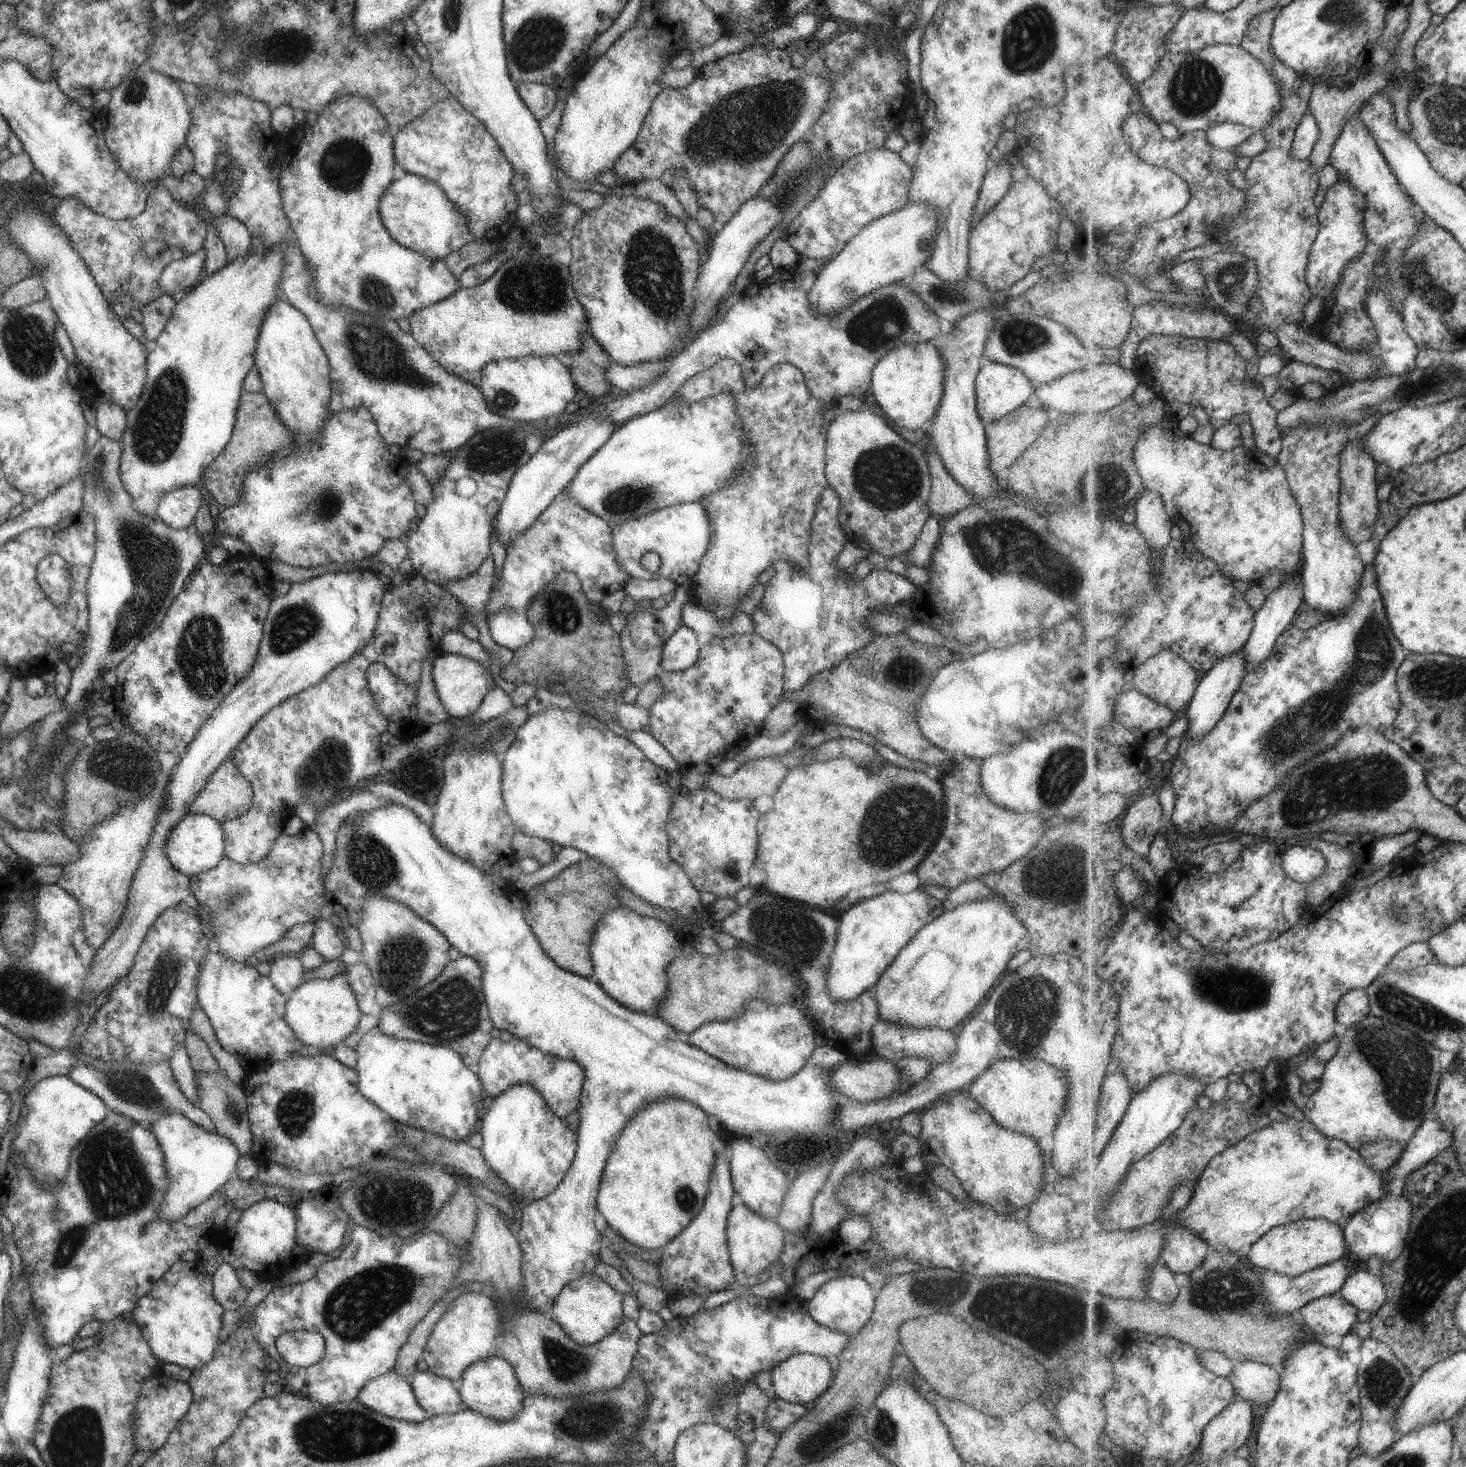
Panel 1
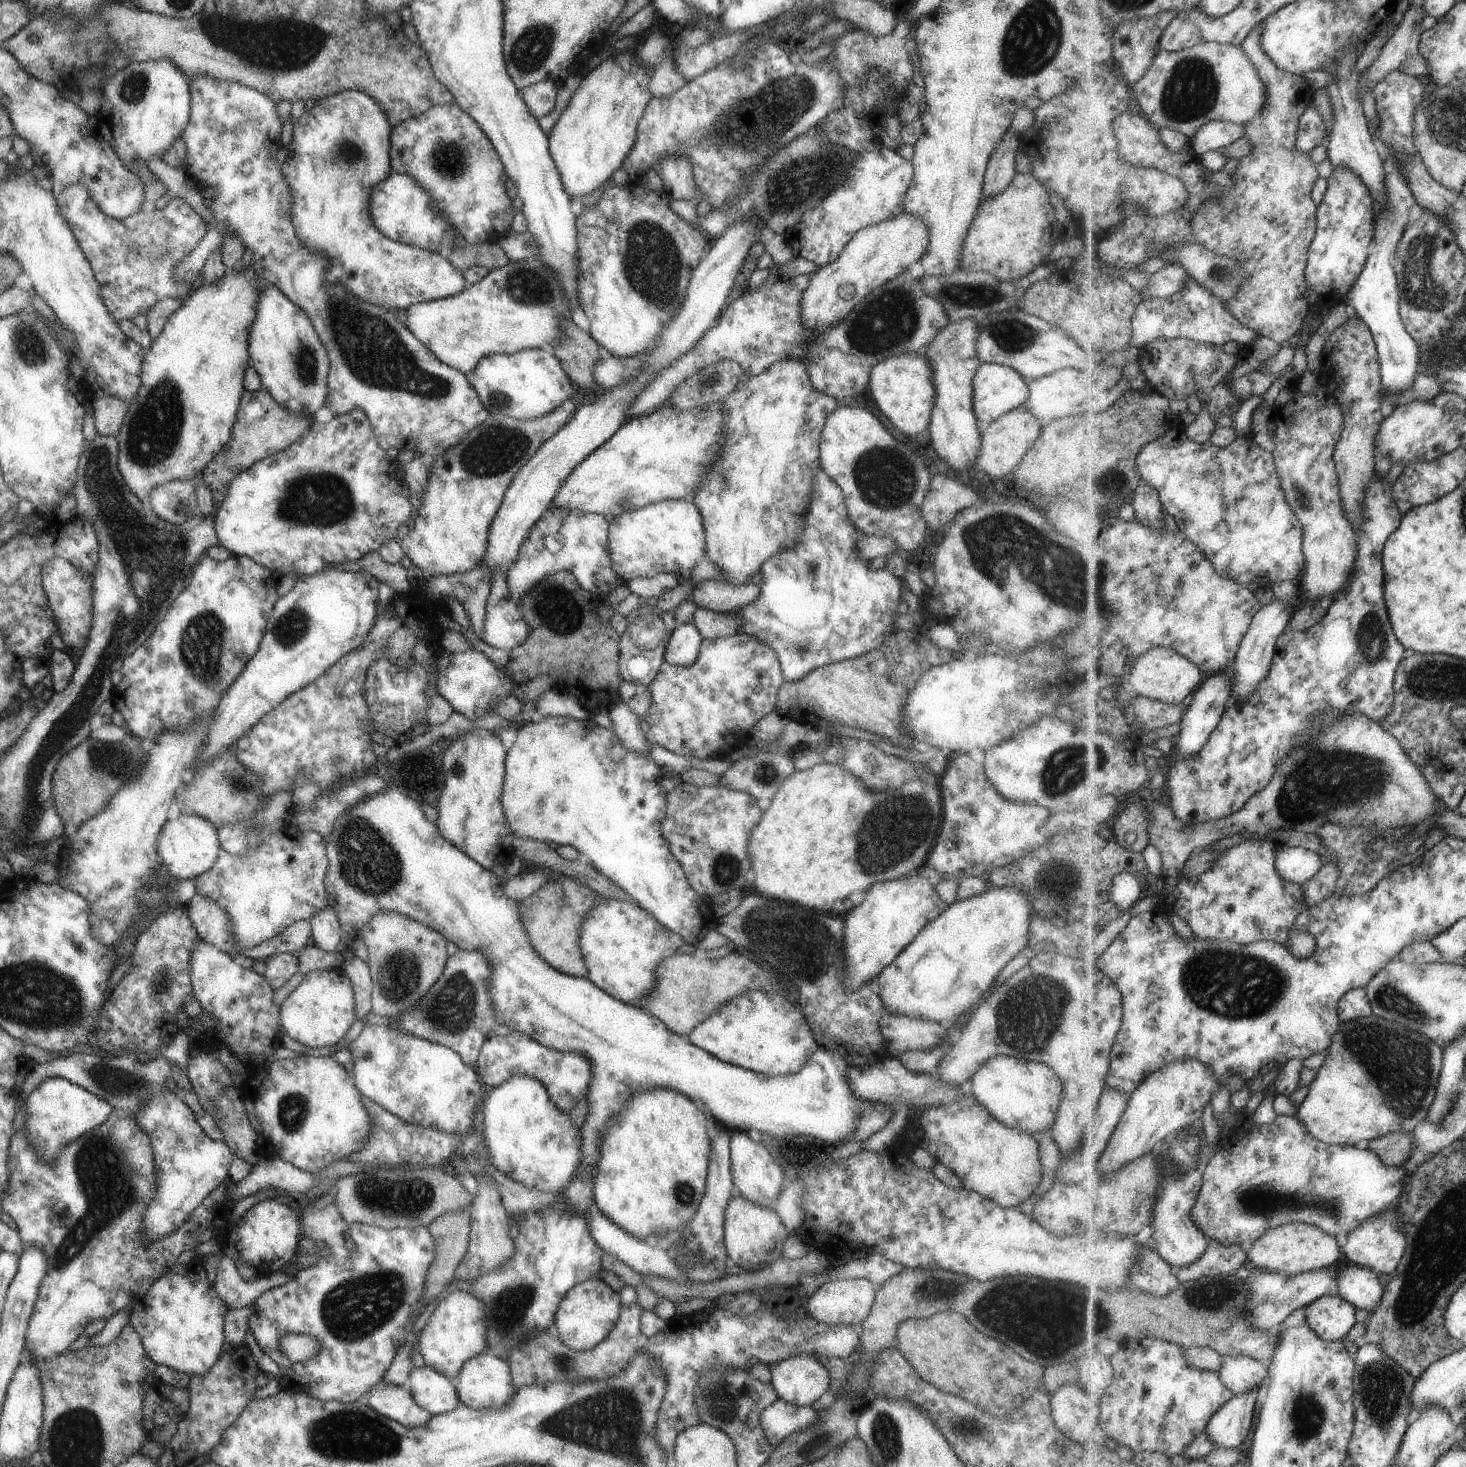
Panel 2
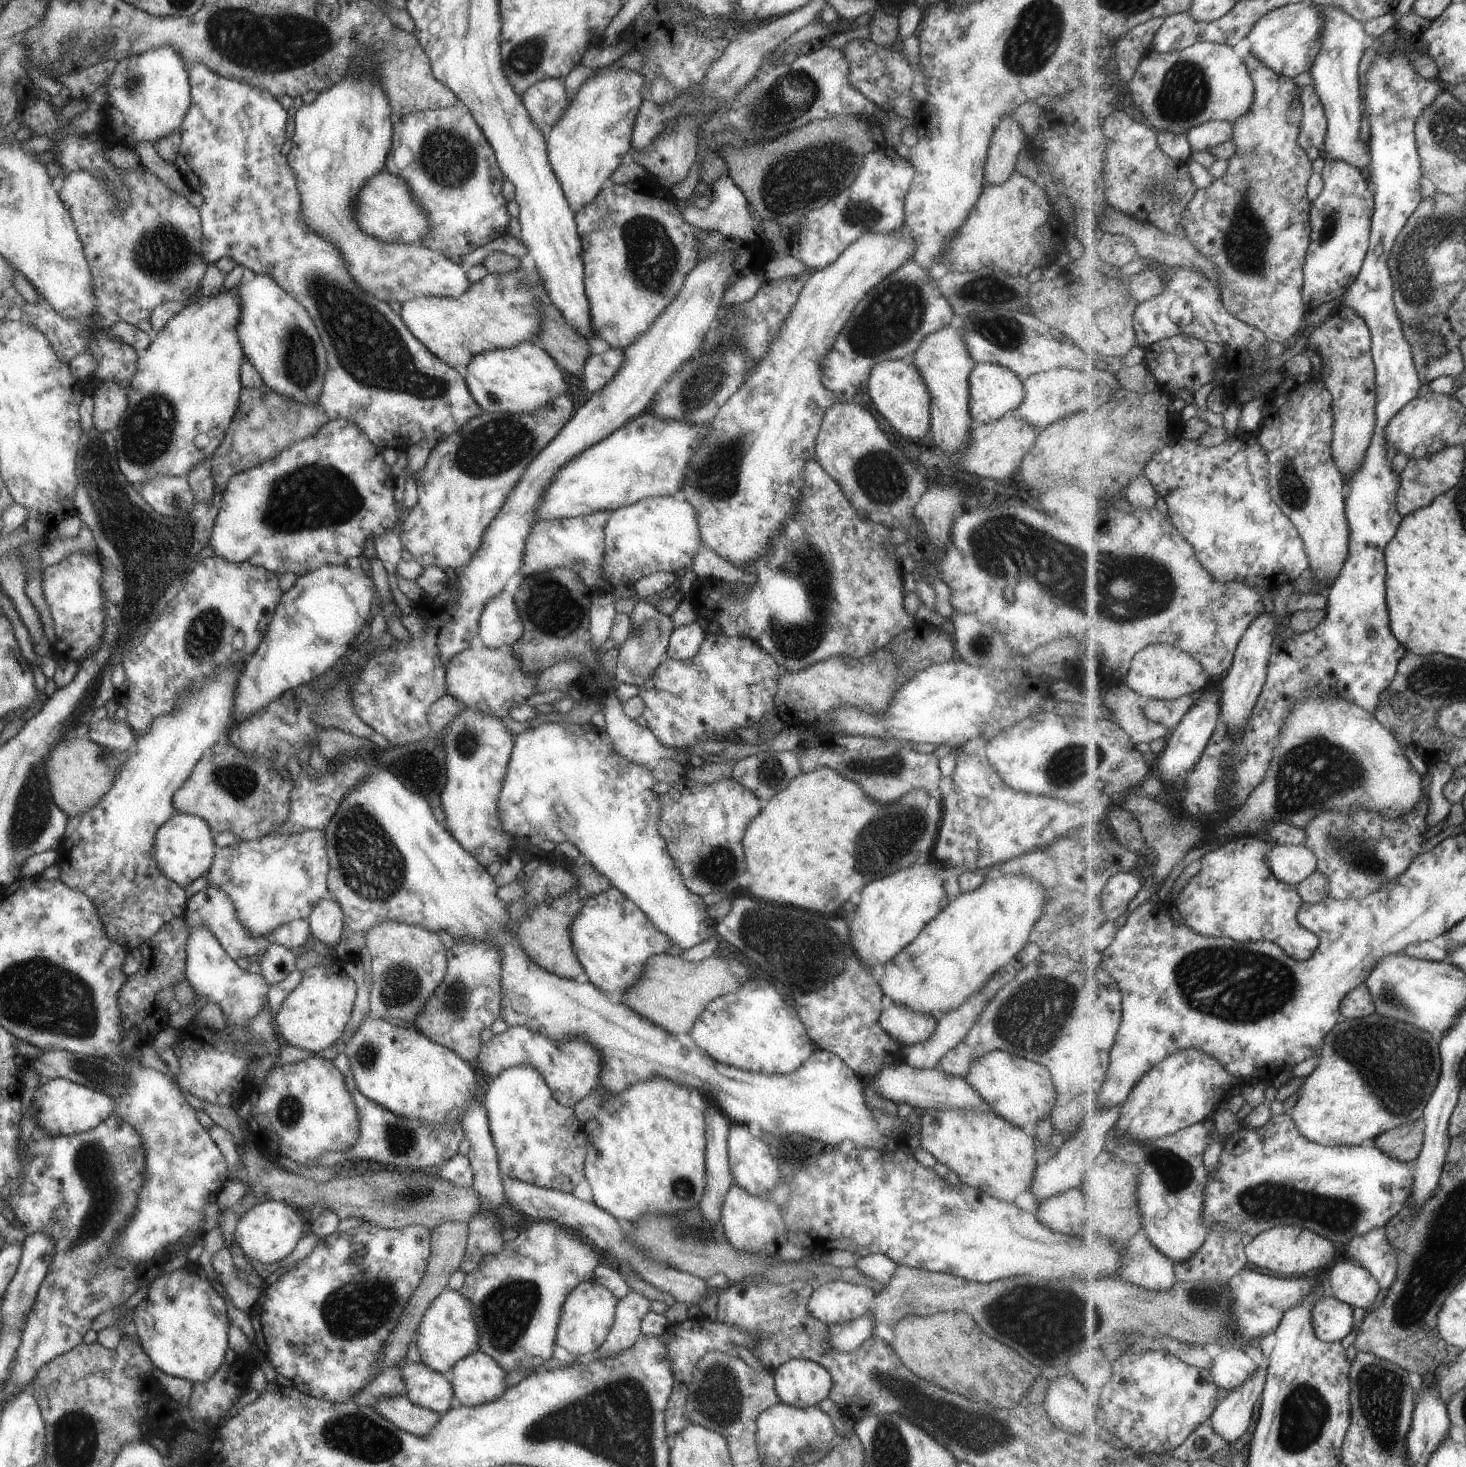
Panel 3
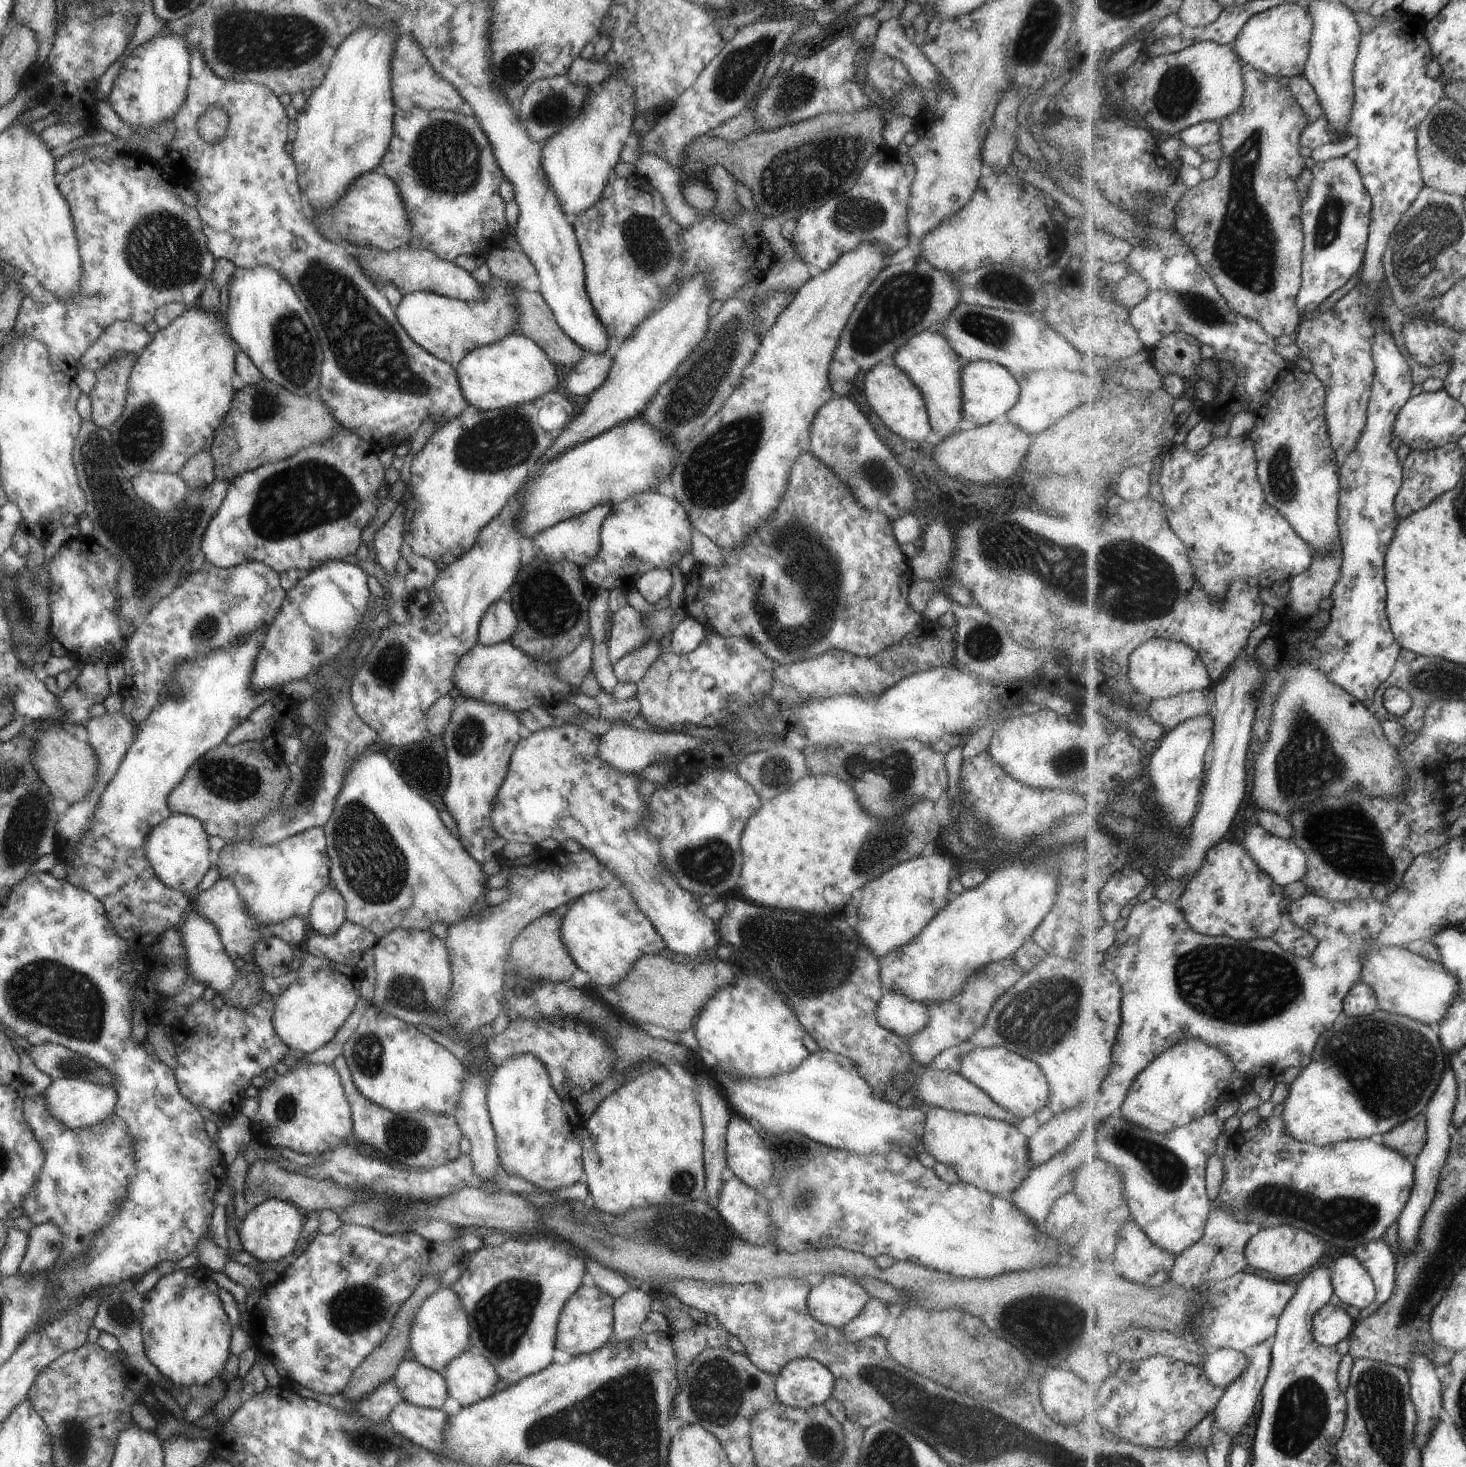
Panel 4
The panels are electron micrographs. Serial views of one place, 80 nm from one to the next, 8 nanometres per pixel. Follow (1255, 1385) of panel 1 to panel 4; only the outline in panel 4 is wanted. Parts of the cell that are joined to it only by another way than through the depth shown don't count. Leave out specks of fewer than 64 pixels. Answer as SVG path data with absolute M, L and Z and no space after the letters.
M1219 1349L1207 1355L1201 1365L1213 1384L1226 1389L1231 1386L1248 1367L1248 1357L1240 1350Z

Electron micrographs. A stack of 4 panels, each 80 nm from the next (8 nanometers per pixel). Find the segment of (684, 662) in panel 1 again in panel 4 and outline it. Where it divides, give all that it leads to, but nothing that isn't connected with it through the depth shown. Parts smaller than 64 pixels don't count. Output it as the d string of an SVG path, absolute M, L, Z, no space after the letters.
M689 616L685 617L669 634L669 653L686 655L695 650L705 638L705 628L699 621Z

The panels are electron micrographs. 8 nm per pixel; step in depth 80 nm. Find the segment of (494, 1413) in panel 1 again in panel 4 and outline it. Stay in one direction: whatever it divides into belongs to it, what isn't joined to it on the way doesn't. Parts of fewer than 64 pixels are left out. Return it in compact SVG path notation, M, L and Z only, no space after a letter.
M470 1349L448 1361L438 1373L444 1378L447 1396L457 1400L460 1408L495 1394L497 1373L483 1355Z

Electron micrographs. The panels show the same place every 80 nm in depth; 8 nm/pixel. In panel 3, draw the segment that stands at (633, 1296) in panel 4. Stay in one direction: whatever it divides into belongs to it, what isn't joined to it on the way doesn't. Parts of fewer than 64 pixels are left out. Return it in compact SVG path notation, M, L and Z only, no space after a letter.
M633 1292L618 1299L606 1339L590 1355L594 1359L608 1359L629 1348L639 1338L640 1322L649 1311L649 1303L646 1297Z

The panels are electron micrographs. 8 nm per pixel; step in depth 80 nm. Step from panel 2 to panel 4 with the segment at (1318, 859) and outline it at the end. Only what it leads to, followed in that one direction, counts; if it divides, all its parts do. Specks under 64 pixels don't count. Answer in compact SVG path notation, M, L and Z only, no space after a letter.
M1243 822L1235 839L1246 846L1277 884L1289 886L1306 878L1308 856L1297 843L1272 835L1266 828L1251 822Z

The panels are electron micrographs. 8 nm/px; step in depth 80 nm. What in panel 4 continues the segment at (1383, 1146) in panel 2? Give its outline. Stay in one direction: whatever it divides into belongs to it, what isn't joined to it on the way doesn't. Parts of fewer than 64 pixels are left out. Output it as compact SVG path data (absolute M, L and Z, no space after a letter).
M1421 1114L1383 1135L1383 1144L1403 1153L1412 1162L1424 1149L1427 1137L1426 1116Z

